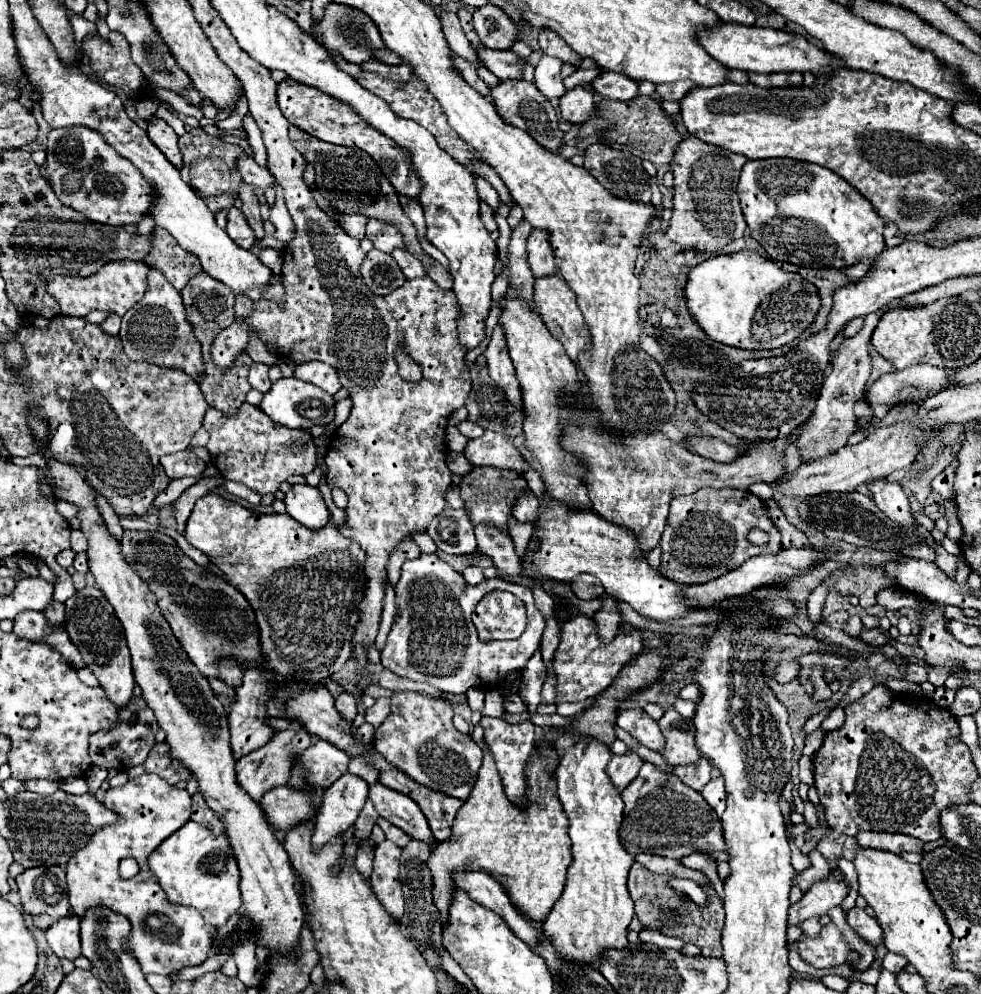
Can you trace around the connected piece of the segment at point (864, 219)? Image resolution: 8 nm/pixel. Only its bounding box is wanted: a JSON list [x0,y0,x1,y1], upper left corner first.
[738,158,884,270]

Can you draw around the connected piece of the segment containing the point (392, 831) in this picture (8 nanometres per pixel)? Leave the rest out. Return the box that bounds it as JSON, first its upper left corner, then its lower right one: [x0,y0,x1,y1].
[376,818,410,848]

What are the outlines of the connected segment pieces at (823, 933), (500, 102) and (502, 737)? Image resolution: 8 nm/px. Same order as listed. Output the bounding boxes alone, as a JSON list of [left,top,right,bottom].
[[796,922,852,968],[492,80,564,154],[480,716,534,806]]

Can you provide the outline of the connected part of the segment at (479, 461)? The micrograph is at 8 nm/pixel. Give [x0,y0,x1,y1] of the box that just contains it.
[464,430,530,474]

